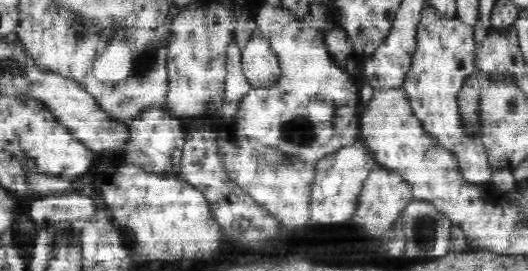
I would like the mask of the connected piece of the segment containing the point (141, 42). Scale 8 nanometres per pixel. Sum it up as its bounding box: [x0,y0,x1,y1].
[84,25,173,121]

